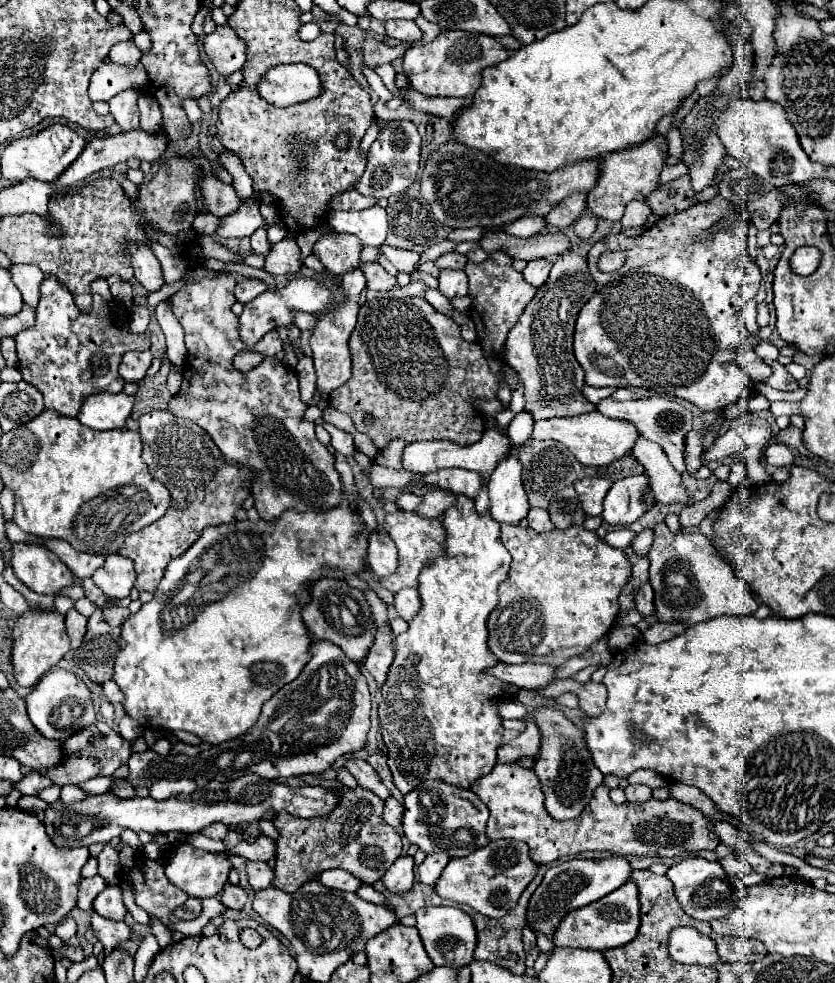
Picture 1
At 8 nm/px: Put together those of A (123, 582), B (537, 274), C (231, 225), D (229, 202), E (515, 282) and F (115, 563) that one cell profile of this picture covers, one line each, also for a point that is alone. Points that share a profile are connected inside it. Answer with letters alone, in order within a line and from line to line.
A F
B
C
D
E

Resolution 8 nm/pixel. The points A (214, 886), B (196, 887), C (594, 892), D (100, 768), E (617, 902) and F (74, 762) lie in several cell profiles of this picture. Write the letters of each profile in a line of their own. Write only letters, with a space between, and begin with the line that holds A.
A B
C
D F
E

